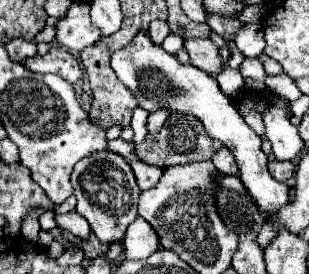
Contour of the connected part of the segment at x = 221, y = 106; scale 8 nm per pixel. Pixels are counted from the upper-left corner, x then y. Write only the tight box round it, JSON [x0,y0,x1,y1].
[111,30,289,212]

